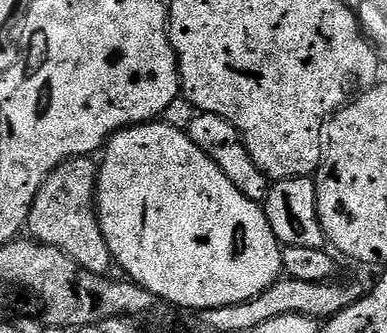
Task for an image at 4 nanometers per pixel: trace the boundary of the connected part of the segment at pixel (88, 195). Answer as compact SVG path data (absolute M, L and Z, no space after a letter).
M91 157L71 158L69 162L63 162L51 176L42 184L42 188L38 192L38 196L34 200L34 204L30 208L30 216L26 227L29 234L39 245L53 246L62 252L66 252L66 256L70 256L70 260L74 260L82 268L86 268L86 272L94 272L95 274L107 275L108 269L113 269L114 263L112 253L106 244L106 236L102 236L102 228L100 227L100 217L96 214L96 175L98 173L97 163Z

